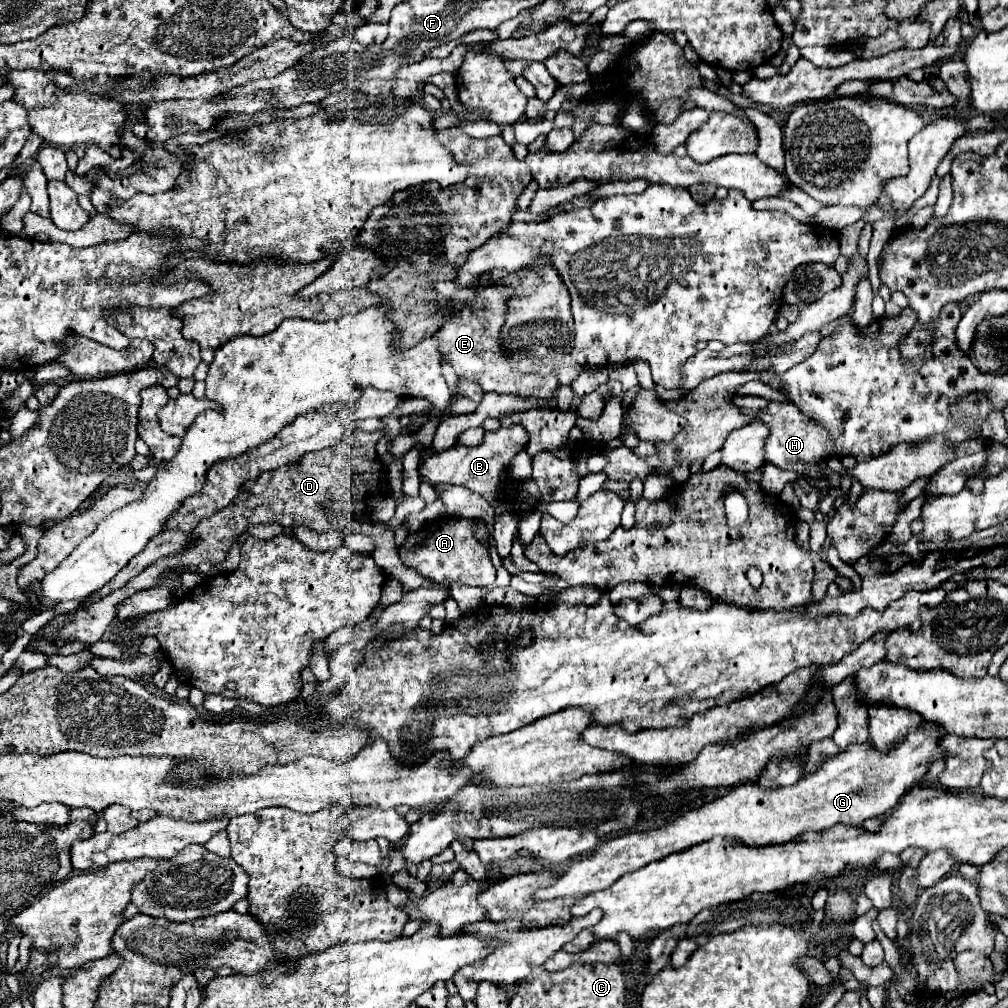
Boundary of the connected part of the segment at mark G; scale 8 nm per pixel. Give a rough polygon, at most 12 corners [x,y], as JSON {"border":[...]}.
{"border":[[928,722],[852,744],[790,788],[740,784],[574,862],[536,900],[604,890],[714,836],[782,844],[862,826],[944,756]]}

